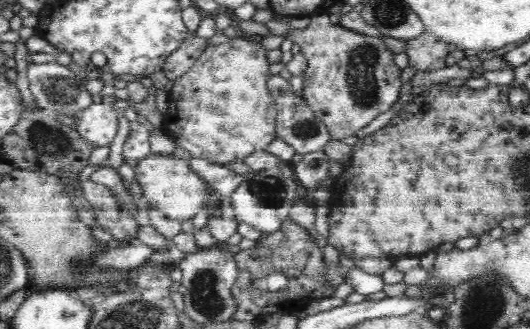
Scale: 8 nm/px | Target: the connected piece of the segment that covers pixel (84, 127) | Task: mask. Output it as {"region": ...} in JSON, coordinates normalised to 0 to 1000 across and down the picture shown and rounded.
{"region":[[[211,304],[174,313],[136,347],[143,371],[142,398],[172,444],[208,441],[223,401],[223,337]]]}

